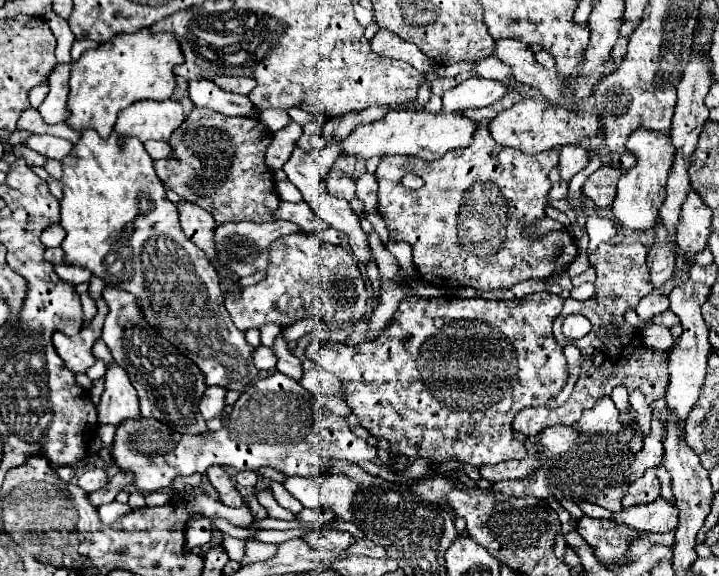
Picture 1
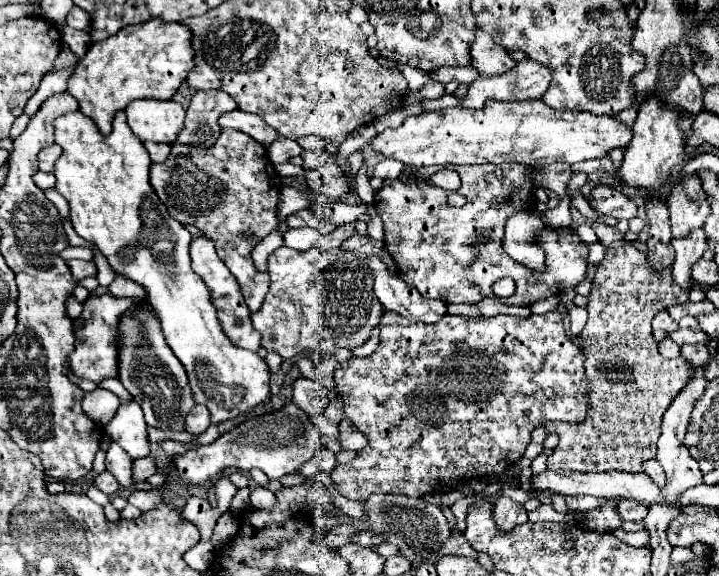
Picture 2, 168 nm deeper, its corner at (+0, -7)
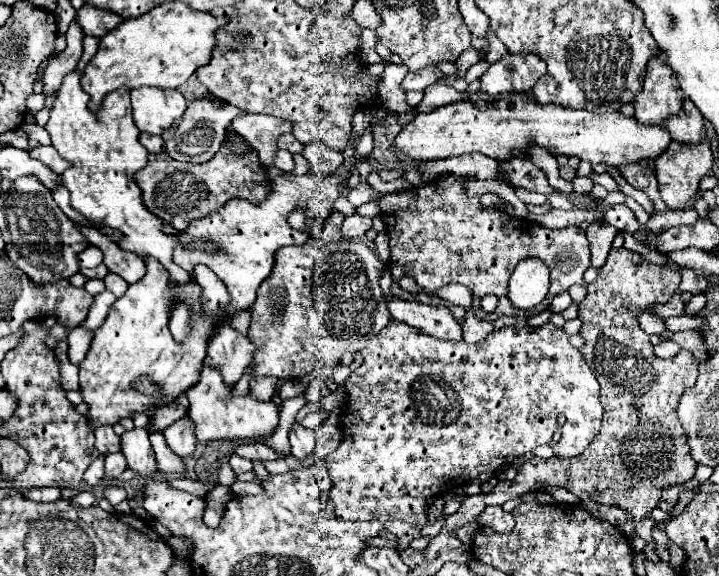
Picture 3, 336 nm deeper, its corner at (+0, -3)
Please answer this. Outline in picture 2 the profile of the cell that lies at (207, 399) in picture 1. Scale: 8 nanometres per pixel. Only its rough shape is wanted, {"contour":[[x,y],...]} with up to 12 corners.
{"contour":[[194,405],[186,417],[188,433],[204,433],[210,415],[204,405]]}

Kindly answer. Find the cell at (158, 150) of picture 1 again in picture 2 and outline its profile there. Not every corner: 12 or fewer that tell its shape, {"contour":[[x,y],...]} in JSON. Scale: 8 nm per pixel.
{"contour":[[146,141],[152,163],[162,163],[170,155],[168,143]]}

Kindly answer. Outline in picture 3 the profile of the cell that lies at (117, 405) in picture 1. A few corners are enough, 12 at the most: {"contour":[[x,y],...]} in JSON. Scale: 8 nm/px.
{"contour":[[146,429],[122,435],[128,469],[140,477],[158,475]]}

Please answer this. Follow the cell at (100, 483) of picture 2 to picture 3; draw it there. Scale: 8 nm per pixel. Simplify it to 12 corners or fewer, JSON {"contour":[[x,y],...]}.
{"contour":[[122,453],[106,455],[106,475],[126,471]]}

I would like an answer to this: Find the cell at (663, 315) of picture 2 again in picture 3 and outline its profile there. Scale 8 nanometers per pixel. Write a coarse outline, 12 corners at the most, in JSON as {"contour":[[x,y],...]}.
{"contour":[[642,313],[638,323],[648,335],[666,331],[664,319]]}

